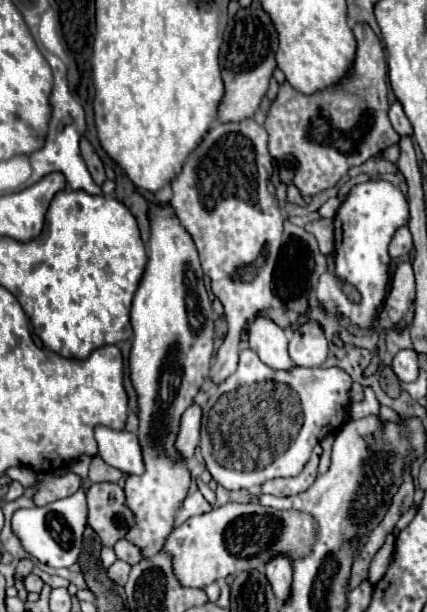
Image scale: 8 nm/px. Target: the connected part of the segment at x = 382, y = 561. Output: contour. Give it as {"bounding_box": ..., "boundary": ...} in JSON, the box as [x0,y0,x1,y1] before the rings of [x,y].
{"bounding_box":[368,535,394,587],"boundary":[[[388,535],[384,547],[376,553],[376,557],[374,557],[372,565],[370,565],[370,577],[368,577],[368,581],[372,583],[372,587],[384,577],[384,573],[386,573],[386,569],[390,565],[390,559],[392,559],[392,551],[394,551],[394,535]]]}

